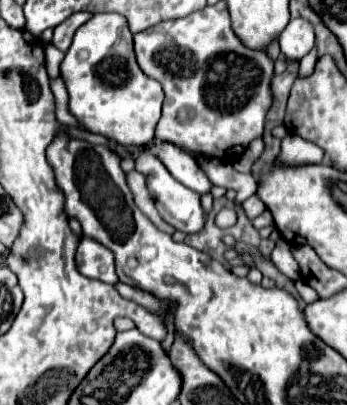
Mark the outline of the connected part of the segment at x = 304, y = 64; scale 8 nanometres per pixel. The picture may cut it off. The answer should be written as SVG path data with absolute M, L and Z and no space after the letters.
M314 48L314 50L310 50L308 56L304 56L304 58L300 60L300 76L308 76L308 74L314 70L316 60L318 60L318 52L316 52L316 48Z

